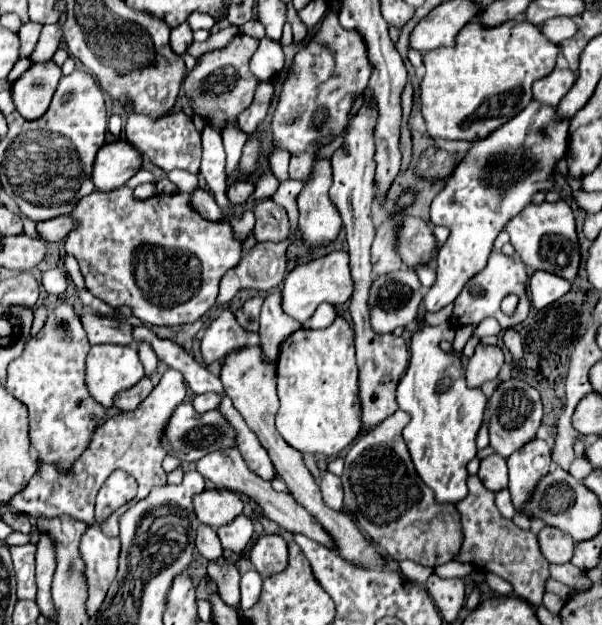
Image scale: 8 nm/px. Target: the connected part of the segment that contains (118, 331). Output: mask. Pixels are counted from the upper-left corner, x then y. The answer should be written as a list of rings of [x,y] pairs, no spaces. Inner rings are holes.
[[[85,313],[81,315],[81,321],[91,345],[133,345],[133,325],[125,319],[107,319],[95,313]]]

